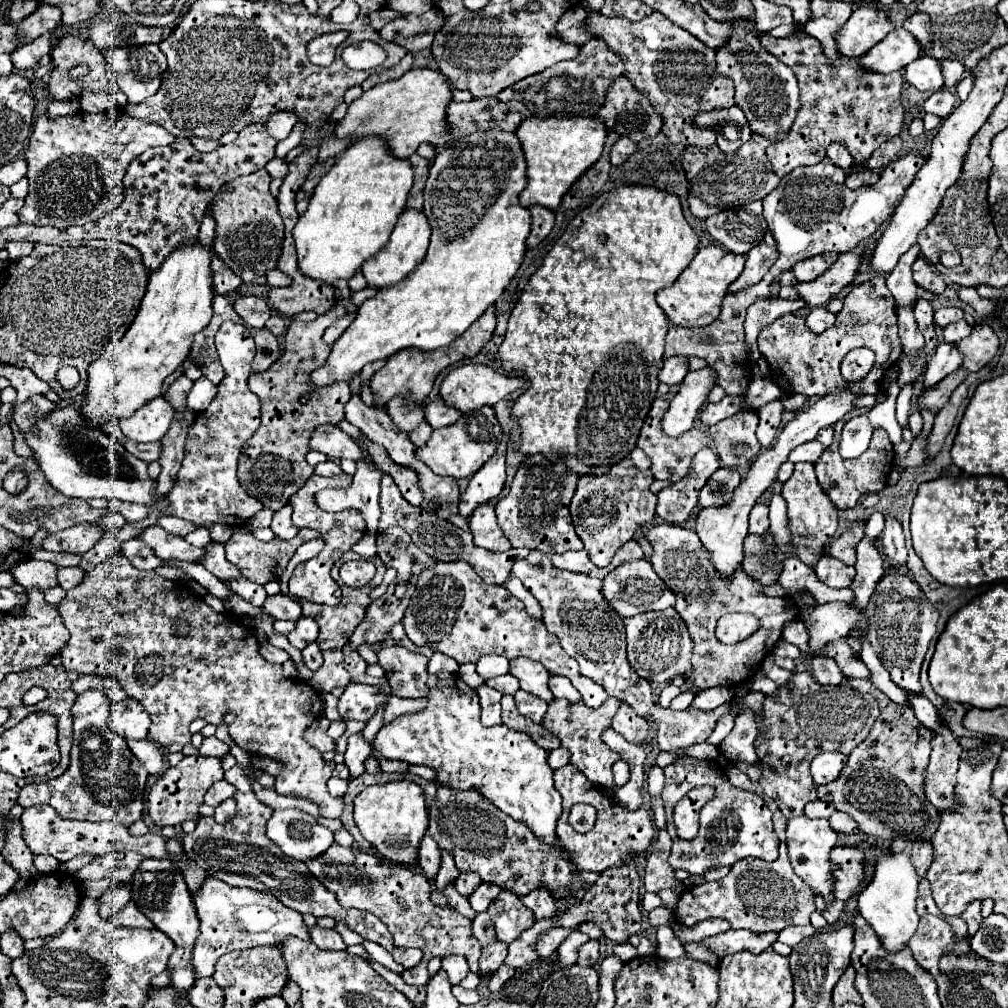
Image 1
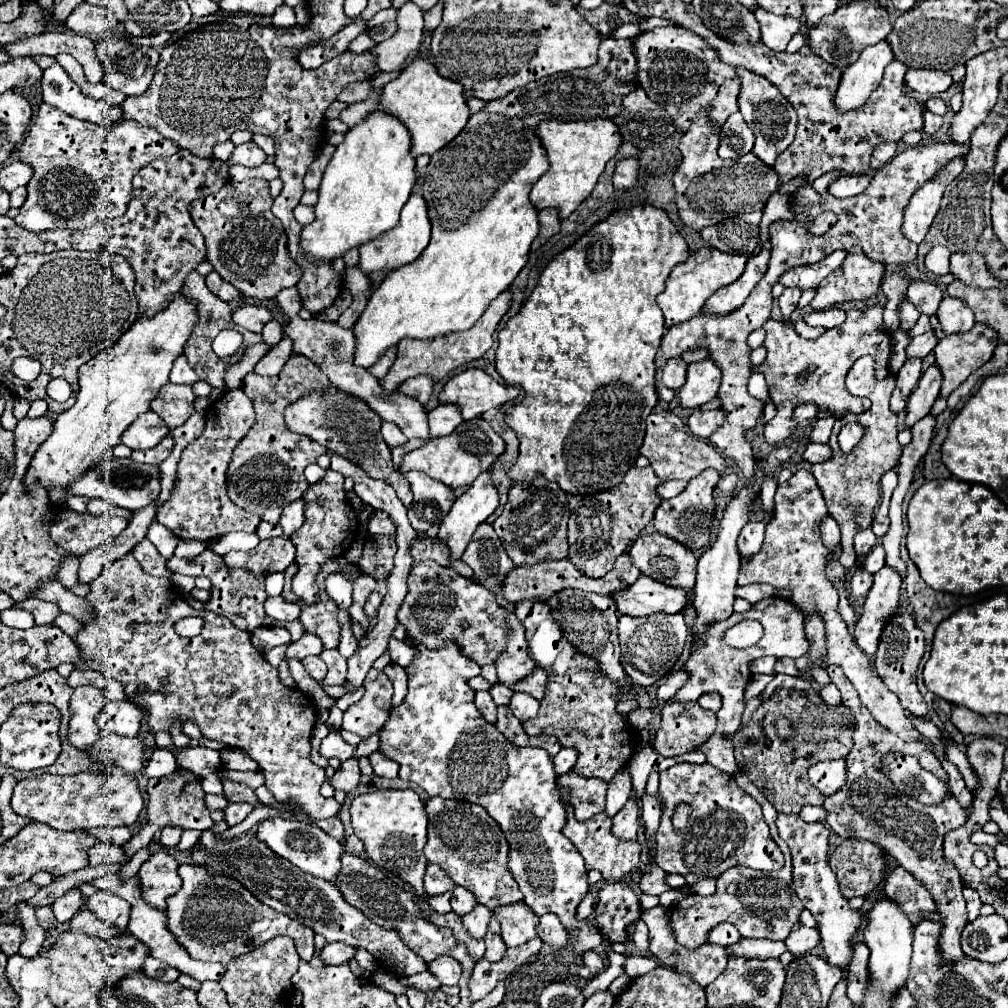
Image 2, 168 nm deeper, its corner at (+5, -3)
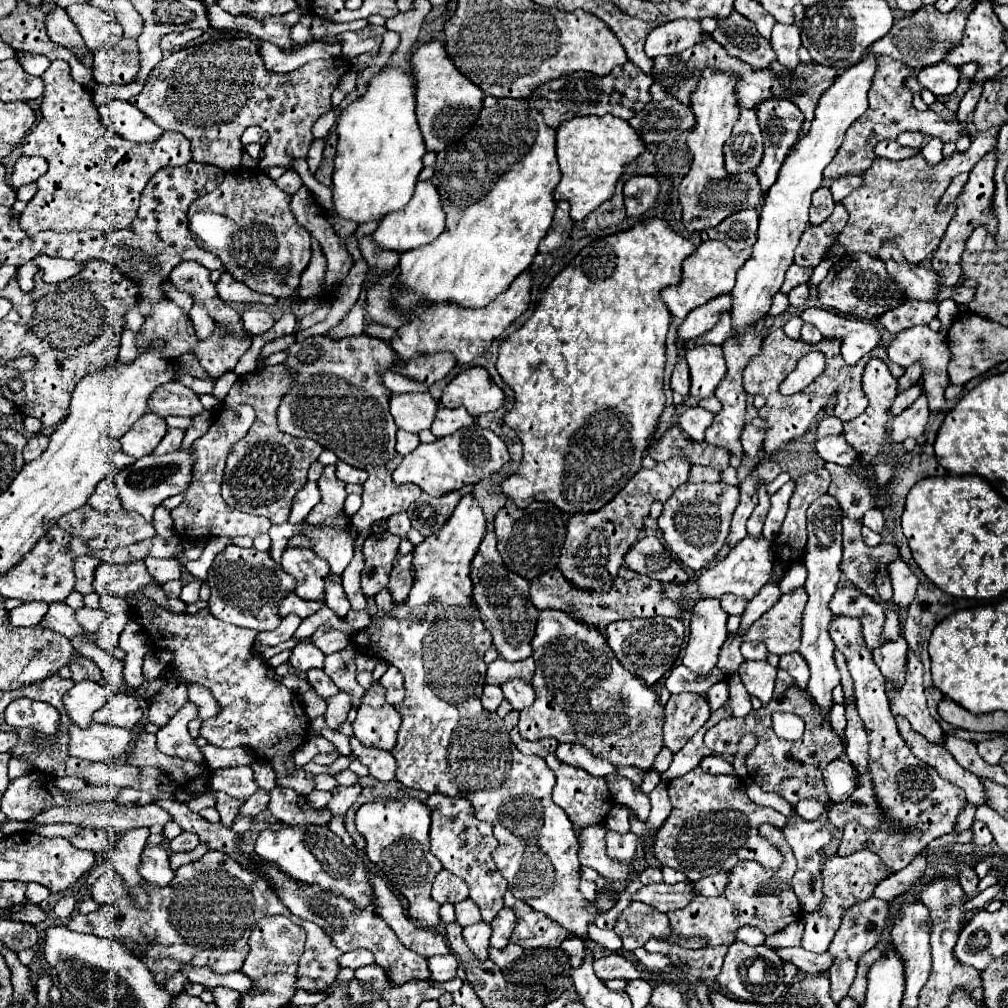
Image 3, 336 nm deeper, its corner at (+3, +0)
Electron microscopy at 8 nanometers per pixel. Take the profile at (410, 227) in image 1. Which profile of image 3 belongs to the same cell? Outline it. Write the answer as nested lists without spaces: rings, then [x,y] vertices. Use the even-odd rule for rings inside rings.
[[[427,180],[427,182],[417,182],[413,198],[409,200],[407,208],[383,218],[379,228],[373,232],[373,238],[379,246],[383,246],[387,250],[407,252],[407,250],[433,242],[443,230],[445,230],[445,212],[443,212],[441,196],[439,196],[435,184],[431,180]]]

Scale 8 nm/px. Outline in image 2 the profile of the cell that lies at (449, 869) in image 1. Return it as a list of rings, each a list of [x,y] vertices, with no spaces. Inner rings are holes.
[[[451,891],[441,893],[441,895],[429,895],[429,897],[427,897],[427,903],[429,903],[431,909],[437,911],[437,913],[449,913],[449,911],[451,911],[449,899],[451,899]]]

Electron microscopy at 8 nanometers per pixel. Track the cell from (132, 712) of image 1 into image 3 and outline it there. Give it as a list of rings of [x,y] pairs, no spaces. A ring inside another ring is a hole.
[[[113,692],[109,700],[93,714],[93,722],[113,724],[131,730],[139,720],[143,712],[137,702],[137,696],[125,694],[125,692]]]

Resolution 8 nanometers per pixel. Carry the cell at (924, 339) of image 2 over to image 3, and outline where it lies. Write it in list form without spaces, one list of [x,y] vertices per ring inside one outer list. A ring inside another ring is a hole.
[[[909,366],[909,368],[905,370],[905,374],[897,380],[897,394],[901,394],[901,392],[905,392],[907,388],[915,386],[915,384],[919,382],[919,378],[921,378],[921,368],[919,368],[919,366]]]

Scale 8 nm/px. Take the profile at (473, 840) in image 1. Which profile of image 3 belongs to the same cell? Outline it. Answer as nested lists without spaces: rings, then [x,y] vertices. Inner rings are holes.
[[[431,794],[425,802],[431,810],[431,852],[443,862],[443,868],[463,878],[471,890],[471,900],[479,906],[483,922],[491,924],[503,908],[503,894],[507,892],[505,878],[497,872],[491,852],[497,846],[493,826],[475,820],[473,808],[465,798],[449,798],[445,794]]]

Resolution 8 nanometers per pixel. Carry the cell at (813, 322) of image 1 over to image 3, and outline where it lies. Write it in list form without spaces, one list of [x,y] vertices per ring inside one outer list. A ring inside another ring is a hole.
[[[803,324],[801,340],[803,340],[803,342],[809,342],[809,344],[817,344],[817,342],[823,340],[823,334],[821,334],[815,326],[811,326],[811,324]]]

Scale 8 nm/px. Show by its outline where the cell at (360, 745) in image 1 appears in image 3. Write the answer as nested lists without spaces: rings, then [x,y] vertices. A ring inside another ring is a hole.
[[[337,786],[333,790],[333,798],[327,804],[327,810],[331,812],[331,816],[345,816],[345,812],[353,806],[353,802],[357,800],[357,796],[361,794],[361,786]]]

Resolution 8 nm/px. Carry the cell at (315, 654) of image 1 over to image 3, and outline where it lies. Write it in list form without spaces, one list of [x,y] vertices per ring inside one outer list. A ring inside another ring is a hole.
[[[311,670],[307,674],[307,680],[309,680],[309,684],[313,686],[313,690],[317,692],[317,696],[321,700],[327,700],[327,698],[339,694],[339,688],[335,684],[331,684],[329,676],[325,674],[325,670]]]

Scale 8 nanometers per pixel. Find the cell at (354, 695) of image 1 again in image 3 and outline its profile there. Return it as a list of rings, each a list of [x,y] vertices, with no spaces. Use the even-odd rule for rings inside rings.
[[[365,654],[357,656],[357,680],[365,688],[365,696],[363,696],[361,706],[357,710],[357,720],[353,722],[353,730],[355,730],[357,740],[363,746],[389,752],[397,744],[397,732],[399,732],[399,726],[401,726],[401,716],[391,704],[387,704],[383,686],[379,682],[373,682],[373,668],[375,668],[375,658],[365,656]]]

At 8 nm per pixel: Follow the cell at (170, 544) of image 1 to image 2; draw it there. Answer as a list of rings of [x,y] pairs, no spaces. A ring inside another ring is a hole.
[[[205,549],[201,555],[197,555],[197,559],[187,559],[187,561],[177,557],[177,555],[173,555],[171,559],[167,559],[167,565],[169,565],[171,573],[205,575],[205,577],[209,577],[213,581],[211,599],[209,599],[209,603],[205,603],[207,611],[217,613],[217,615],[225,615],[233,625],[241,627],[243,631],[253,631],[253,629],[261,627],[263,617],[265,617],[263,603],[267,599],[265,579],[257,579],[257,577],[249,575],[249,571],[225,567],[223,559],[219,555],[215,555],[211,549]]]

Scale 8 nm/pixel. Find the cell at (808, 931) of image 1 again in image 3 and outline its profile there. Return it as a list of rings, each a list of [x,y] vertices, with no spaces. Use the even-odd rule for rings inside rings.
[[[861,850],[855,852],[851,856],[831,856],[825,860],[823,864],[823,904],[819,910],[805,914],[803,922],[805,922],[805,934],[803,934],[803,942],[801,946],[809,952],[817,952],[823,954],[827,952],[835,932],[841,926],[841,918],[845,908],[851,908],[855,902],[863,902],[869,900],[877,888],[877,884],[881,880],[885,880],[887,876],[891,876],[891,870],[887,870],[883,866],[883,862],[879,860],[877,854]]]

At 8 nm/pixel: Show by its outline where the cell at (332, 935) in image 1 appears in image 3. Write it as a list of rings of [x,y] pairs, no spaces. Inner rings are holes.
[[[353,950],[353,952],[345,952],[339,960],[341,968],[351,968],[351,970],[357,970],[361,966],[367,966],[367,964],[373,964],[375,958],[371,952],[367,950]]]

